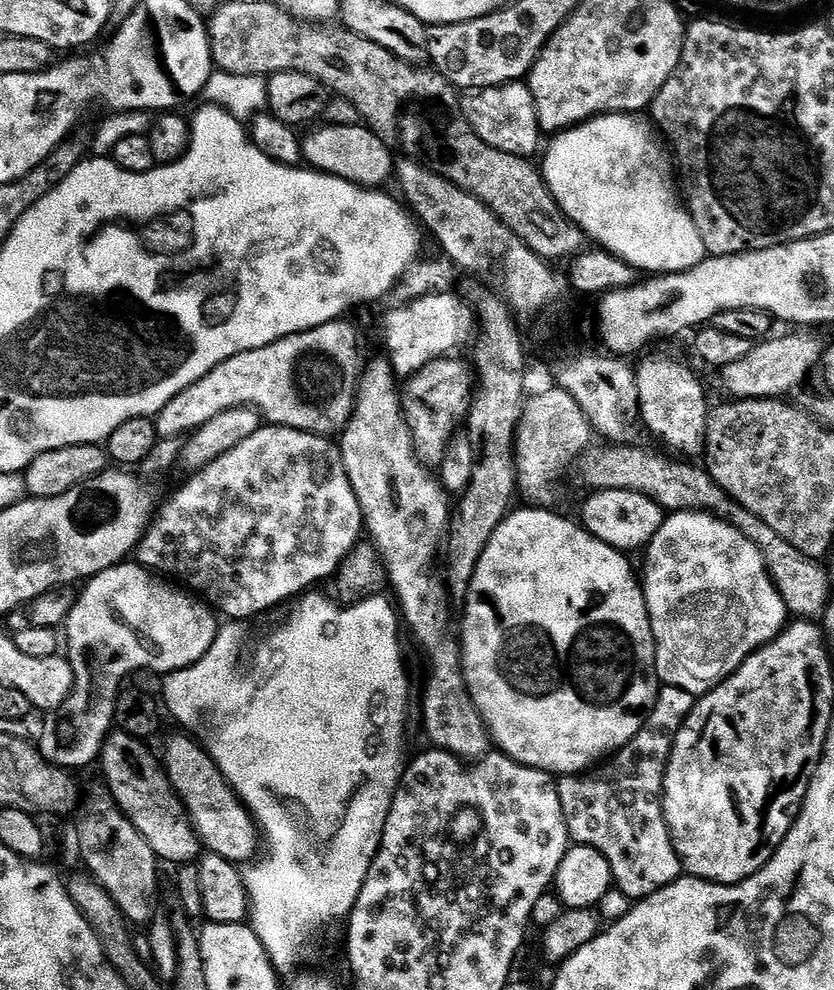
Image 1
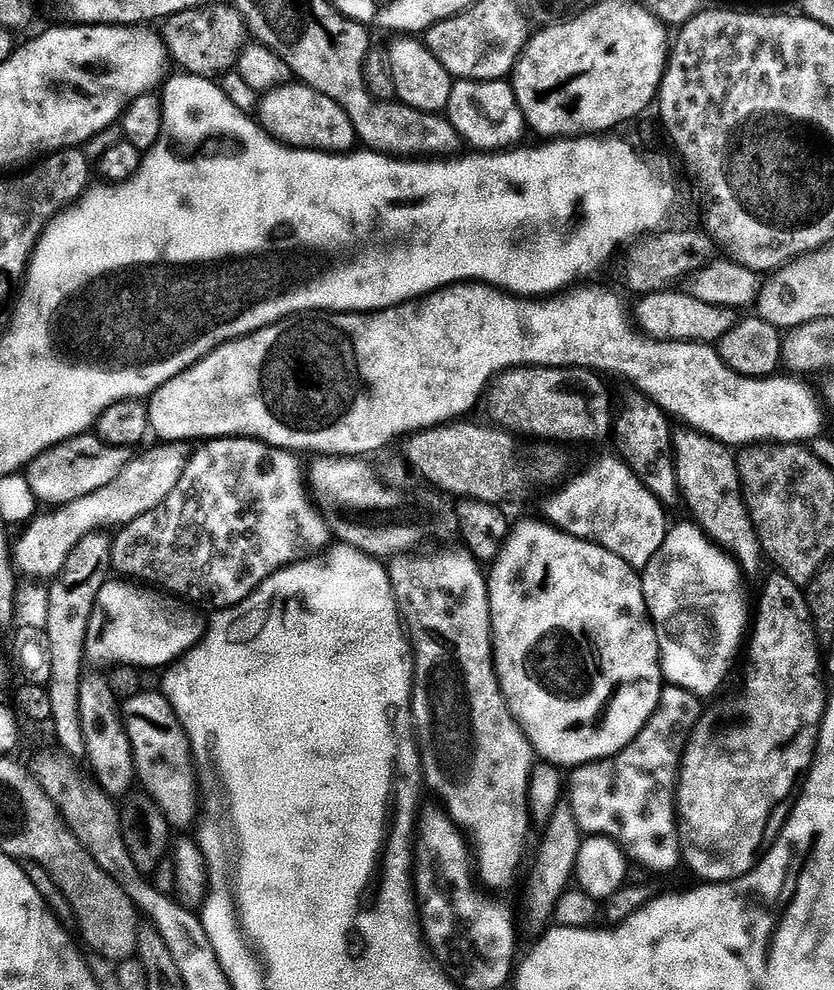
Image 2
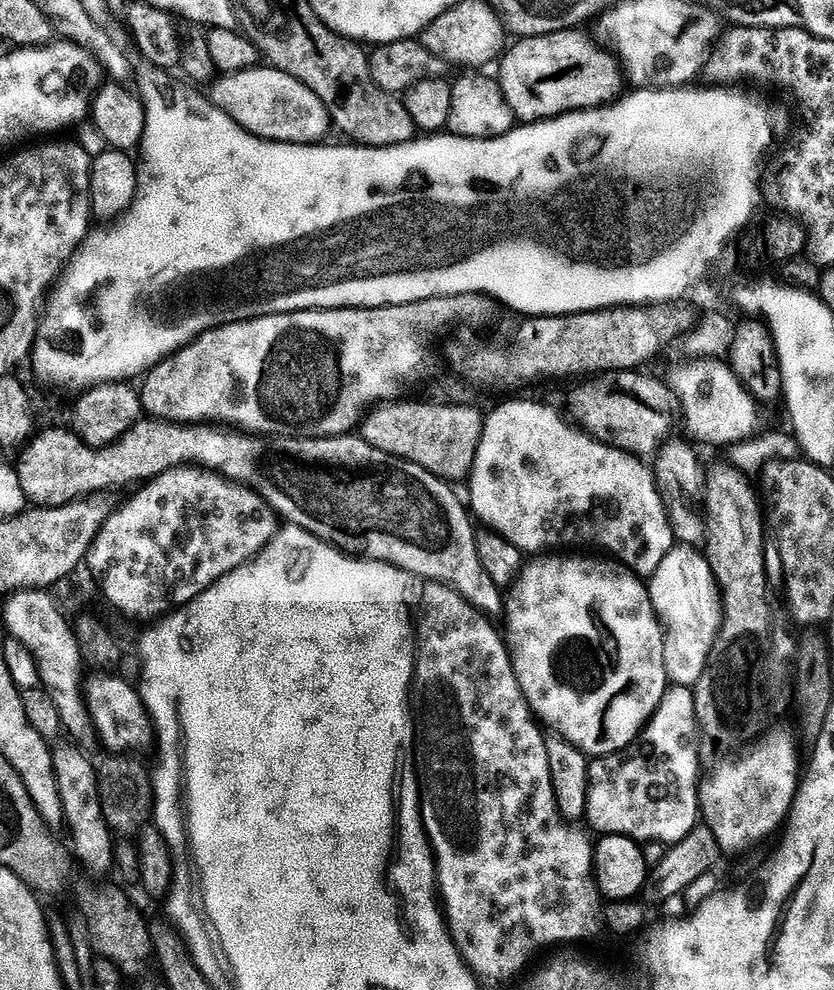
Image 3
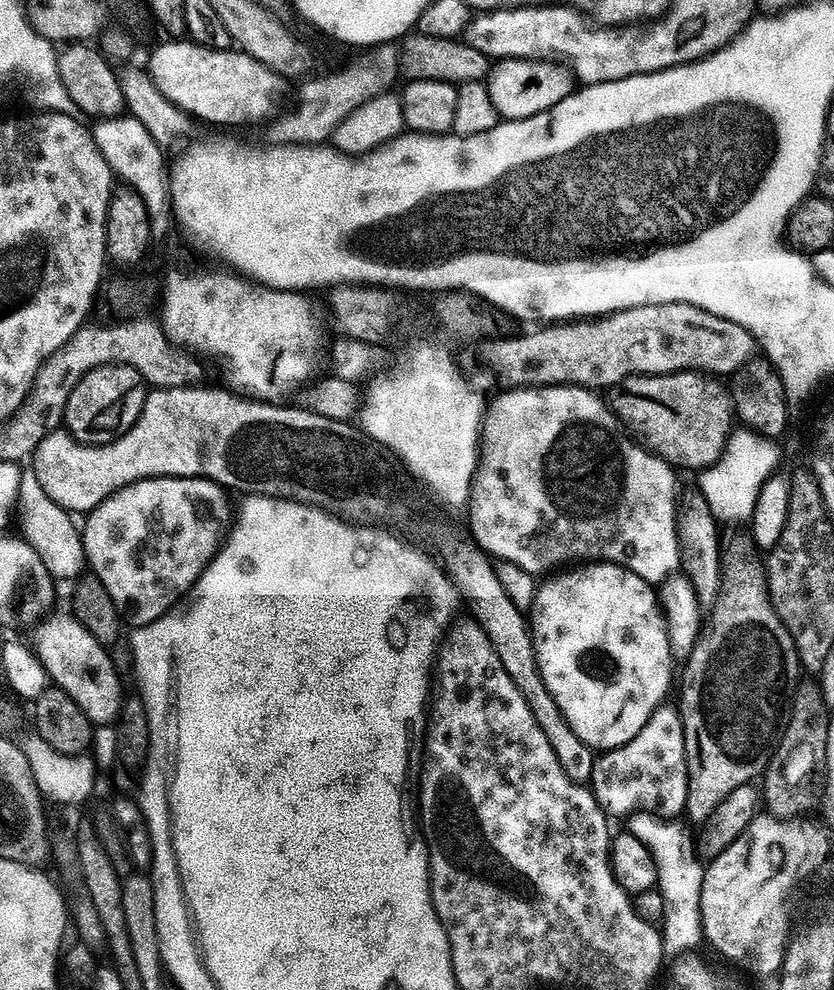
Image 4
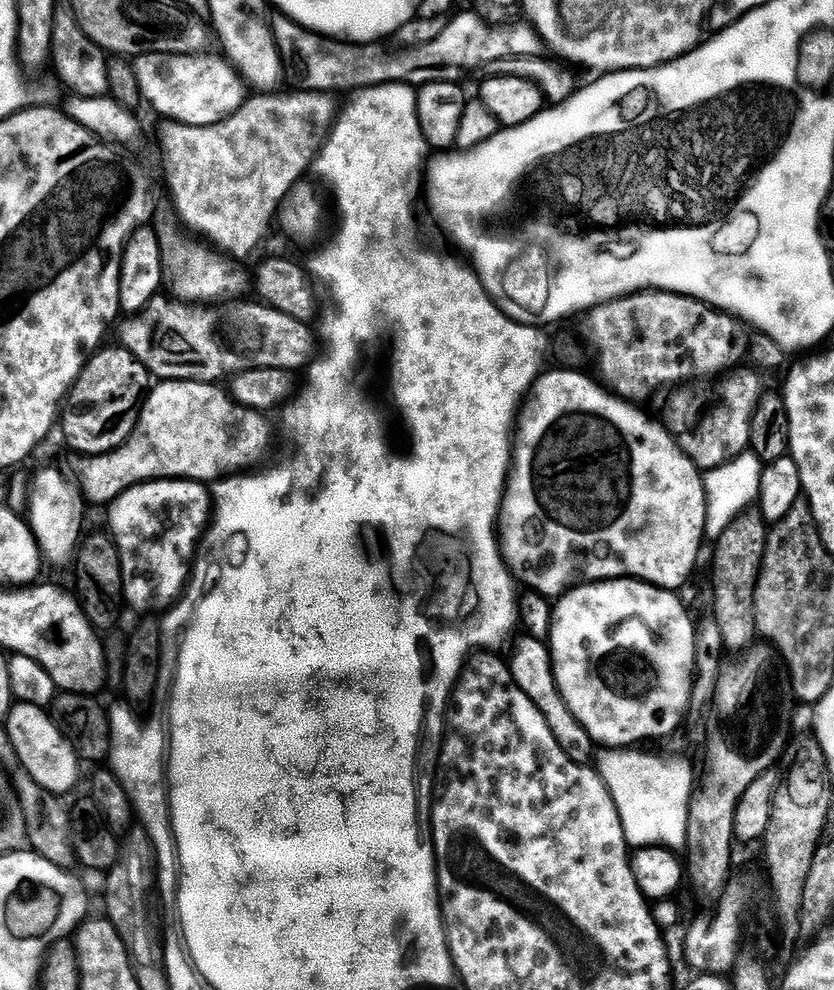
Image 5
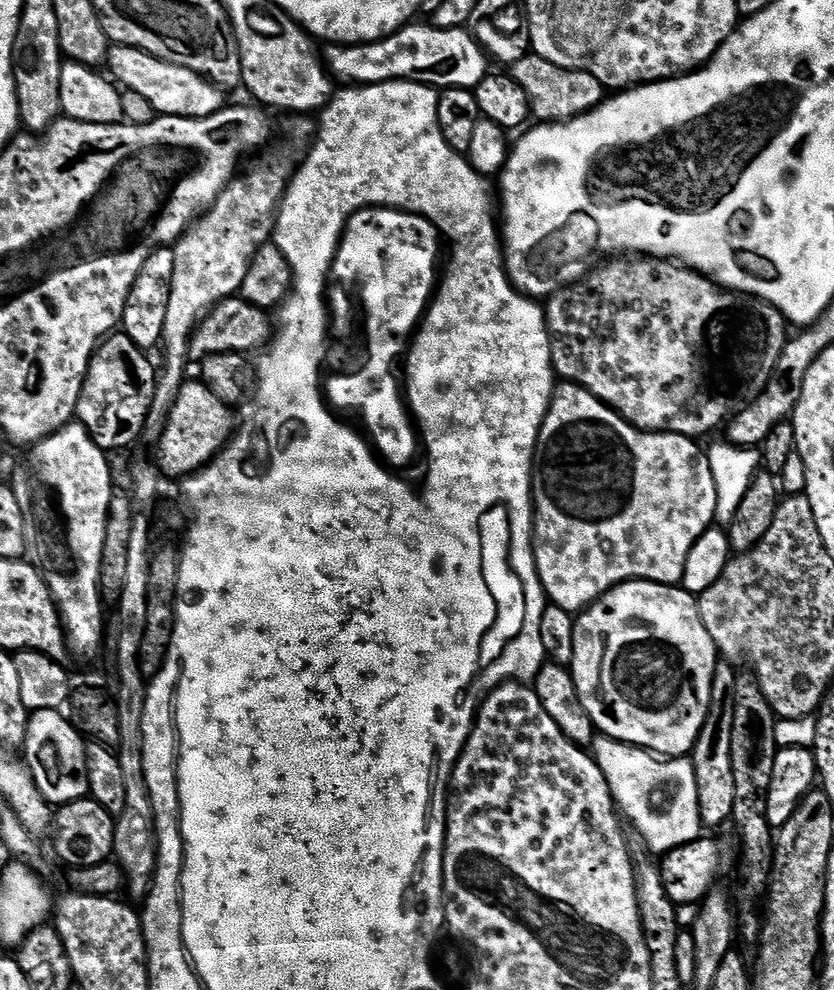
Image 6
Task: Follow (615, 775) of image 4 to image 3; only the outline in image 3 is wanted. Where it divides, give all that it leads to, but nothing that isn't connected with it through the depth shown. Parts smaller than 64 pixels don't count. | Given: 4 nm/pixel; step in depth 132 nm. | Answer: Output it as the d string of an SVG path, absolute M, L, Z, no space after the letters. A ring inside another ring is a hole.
M665 683L654 710L640 725L639 732L623 748L588 760L583 819L589 820L597 833L620 832L637 842L661 840L664 846L671 846L683 839L698 820L698 744L692 741L695 736L698 736L698 727L693 689L687 684Z

